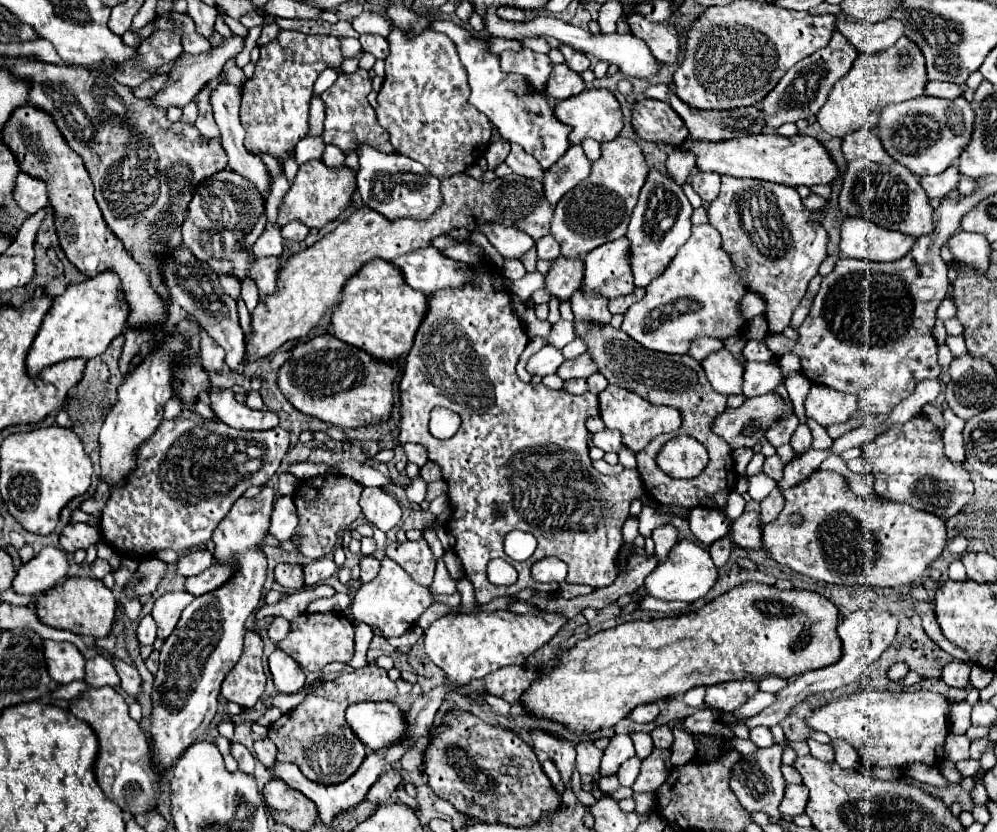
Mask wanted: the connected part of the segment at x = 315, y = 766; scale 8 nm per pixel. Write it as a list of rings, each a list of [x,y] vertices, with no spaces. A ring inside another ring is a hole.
[[[369,662],[363,670],[341,674],[335,680],[327,680],[309,694],[295,710],[283,714],[275,724],[269,726],[269,740],[275,742],[279,762],[297,764],[299,770],[313,782],[339,784],[351,778],[365,760],[365,744],[349,730],[345,722],[345,710],[351,704],[365,700],[393,700],[397,696],[395,682],[387,676],[387,670]]]

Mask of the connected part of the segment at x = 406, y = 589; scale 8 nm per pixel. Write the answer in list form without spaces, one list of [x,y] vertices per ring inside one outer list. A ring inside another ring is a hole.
[[[385,558],[381,562],[381,572],[377,574],[375,580],[361,584],[361,588],[355,594],[353,600],[353,616],[355,620],[367,622],[369,626],[381,628],[385,638],[393,638],[393,636],[401,636],[407,630],[413,628],[415,620],[431,606],[431,604],[445,604],[449,608],[457,608],[461,604],[461,596],[459,594],[433,594],[429,586],[421,586],[417,582],[413,582],[409,578],[409,574],[405,574],[405,570],[401,570],[401,566],[397,566],[397,562]]]

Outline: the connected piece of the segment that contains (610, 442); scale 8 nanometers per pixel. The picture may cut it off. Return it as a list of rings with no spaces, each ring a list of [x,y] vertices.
[[[603,430],[593,434],[593,444],[605,452],[619,452],[623,448],[623,438],[619,430]]]

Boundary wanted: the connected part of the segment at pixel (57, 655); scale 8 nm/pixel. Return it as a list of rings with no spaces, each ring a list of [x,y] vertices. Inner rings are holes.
[[[45,640],[45,658],[49,676],[59,684],[85,680],[85,658],[69,642]]]

